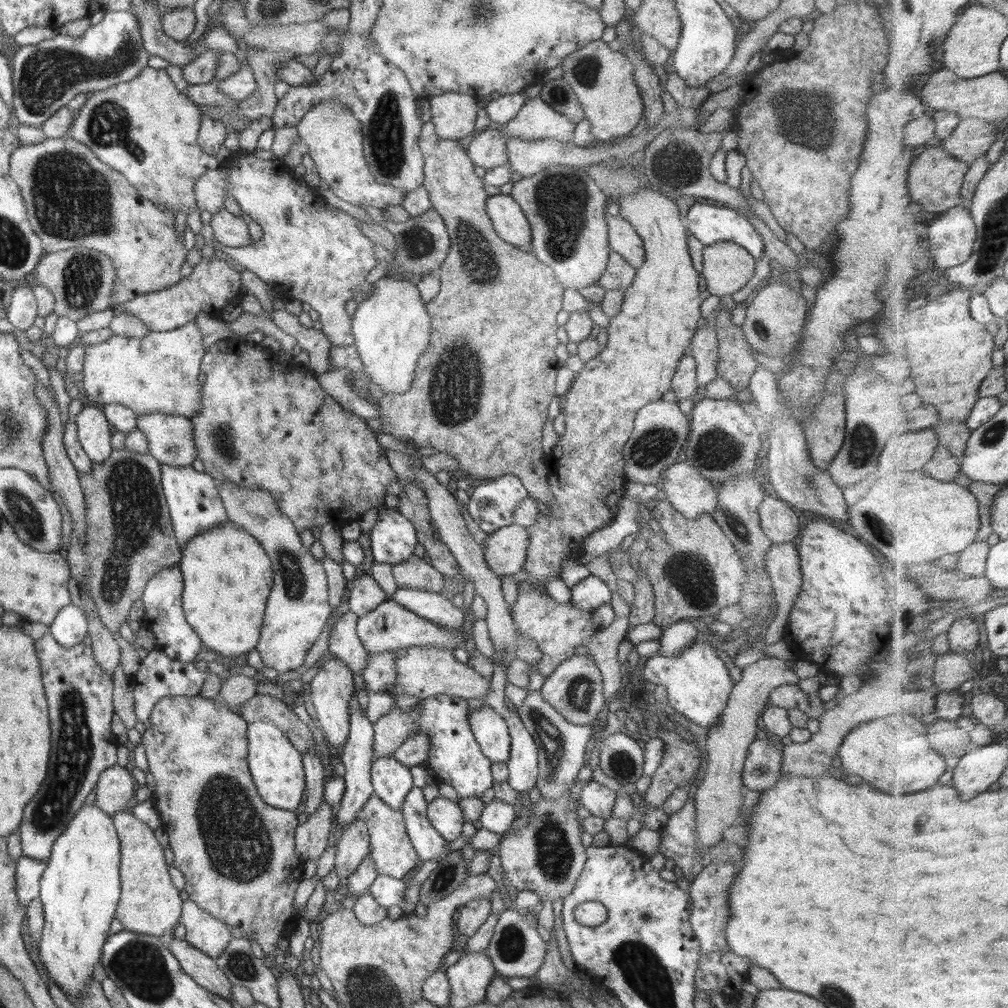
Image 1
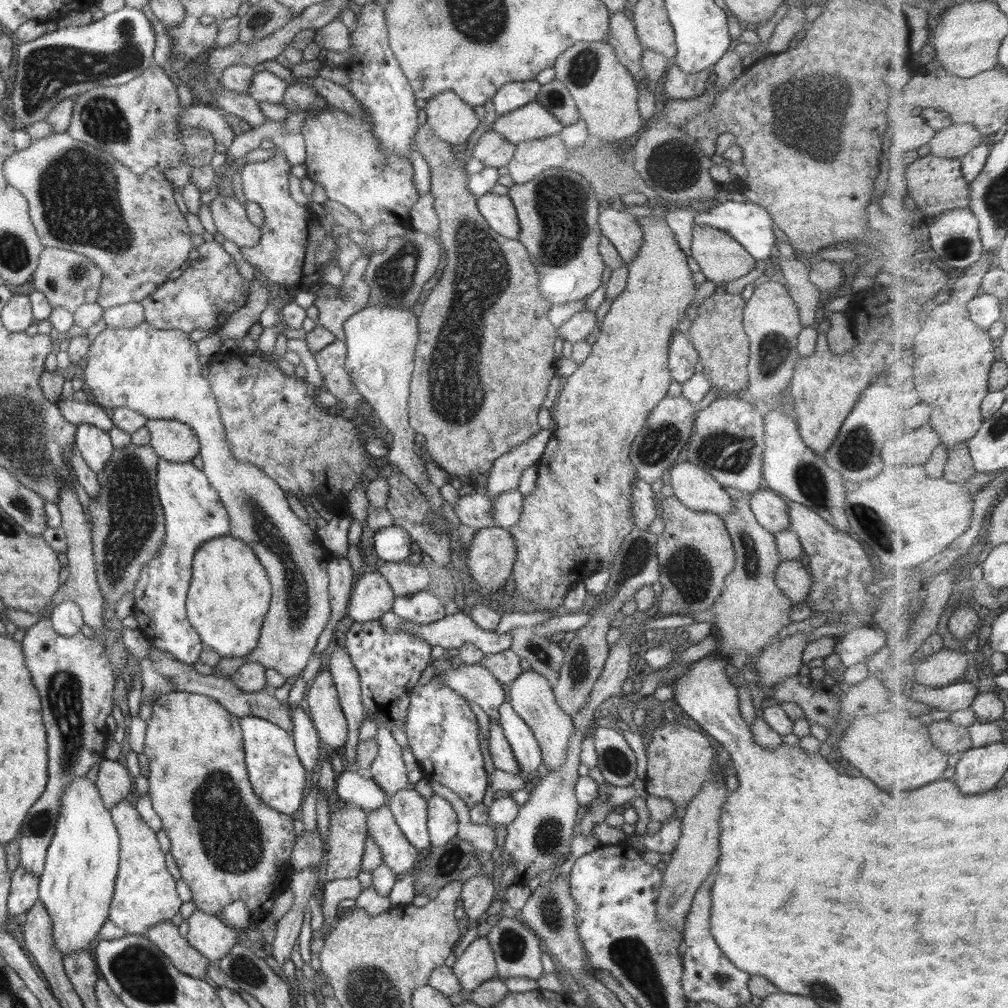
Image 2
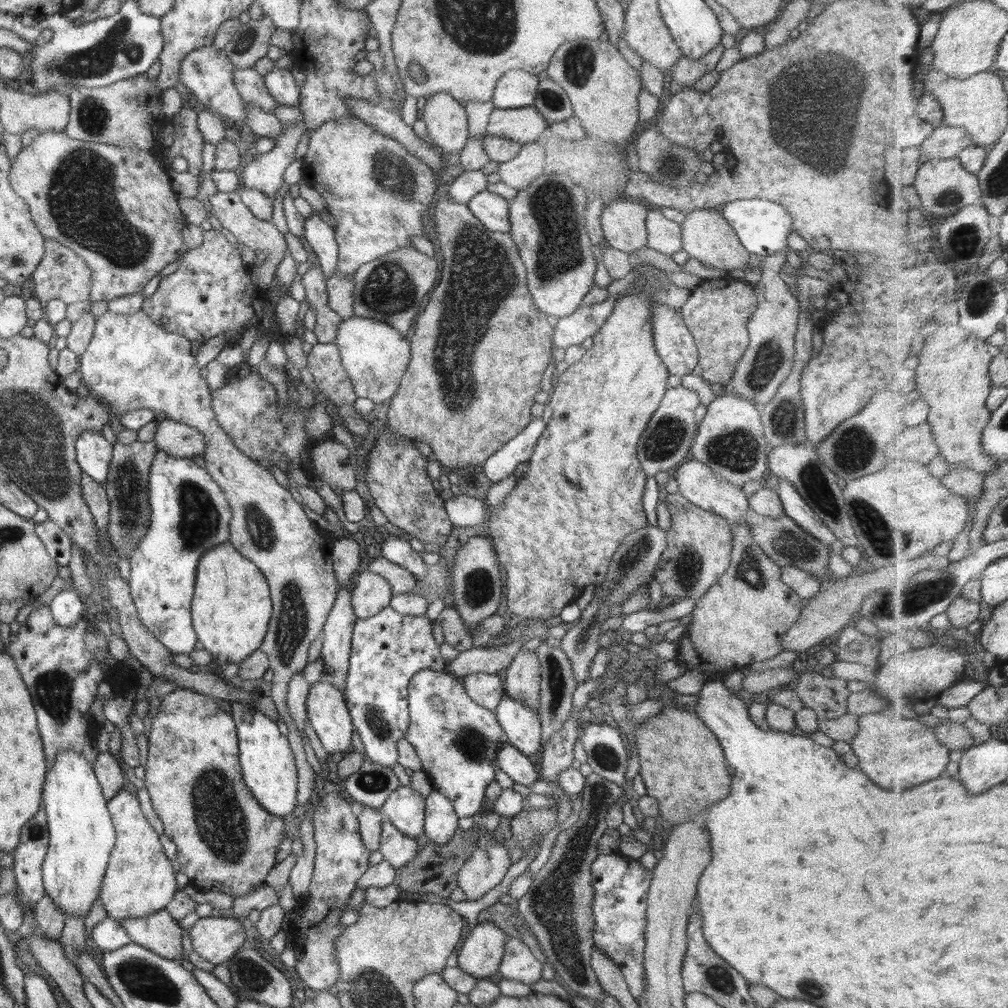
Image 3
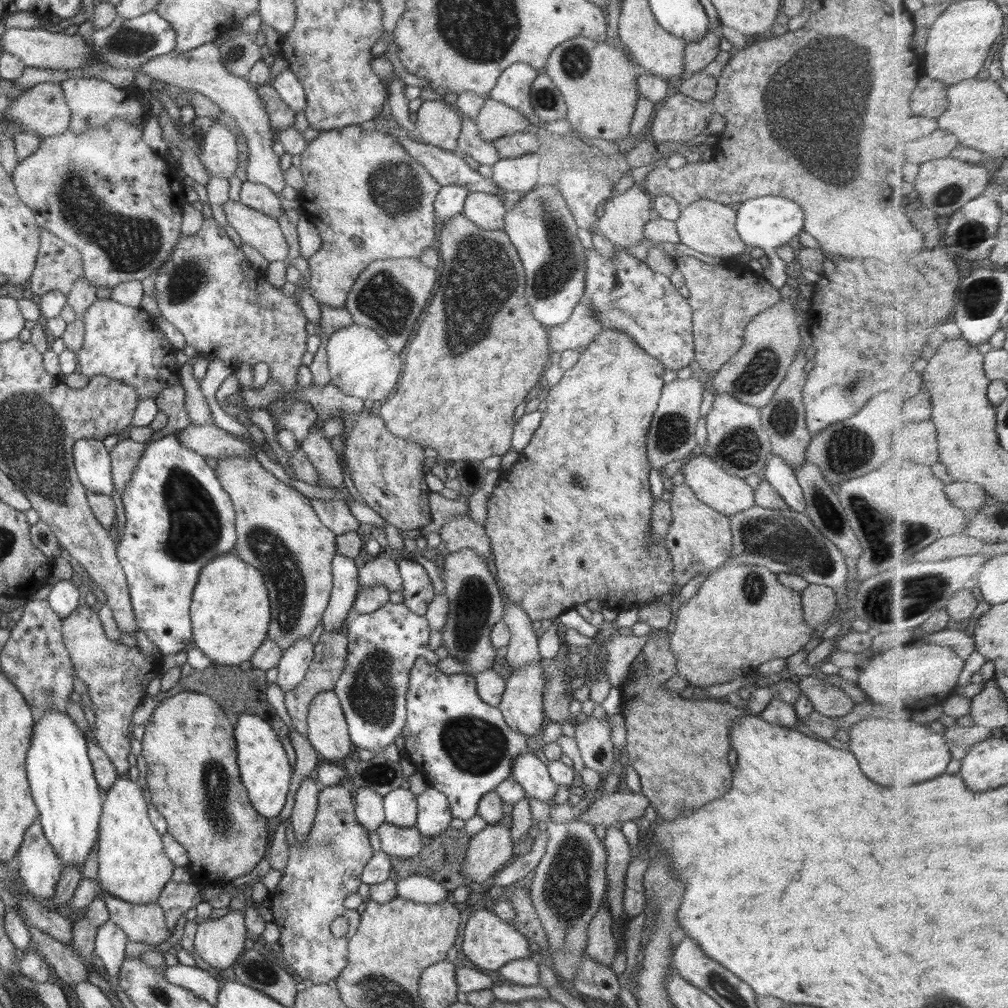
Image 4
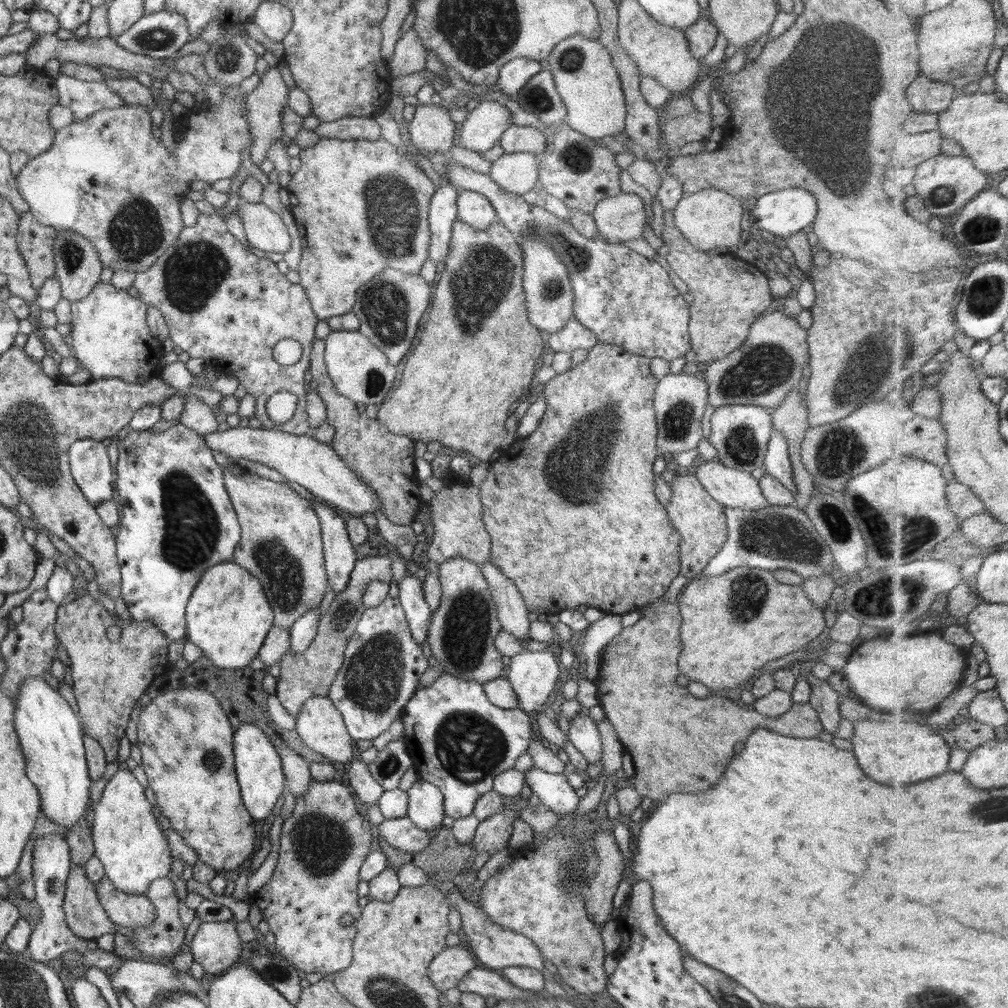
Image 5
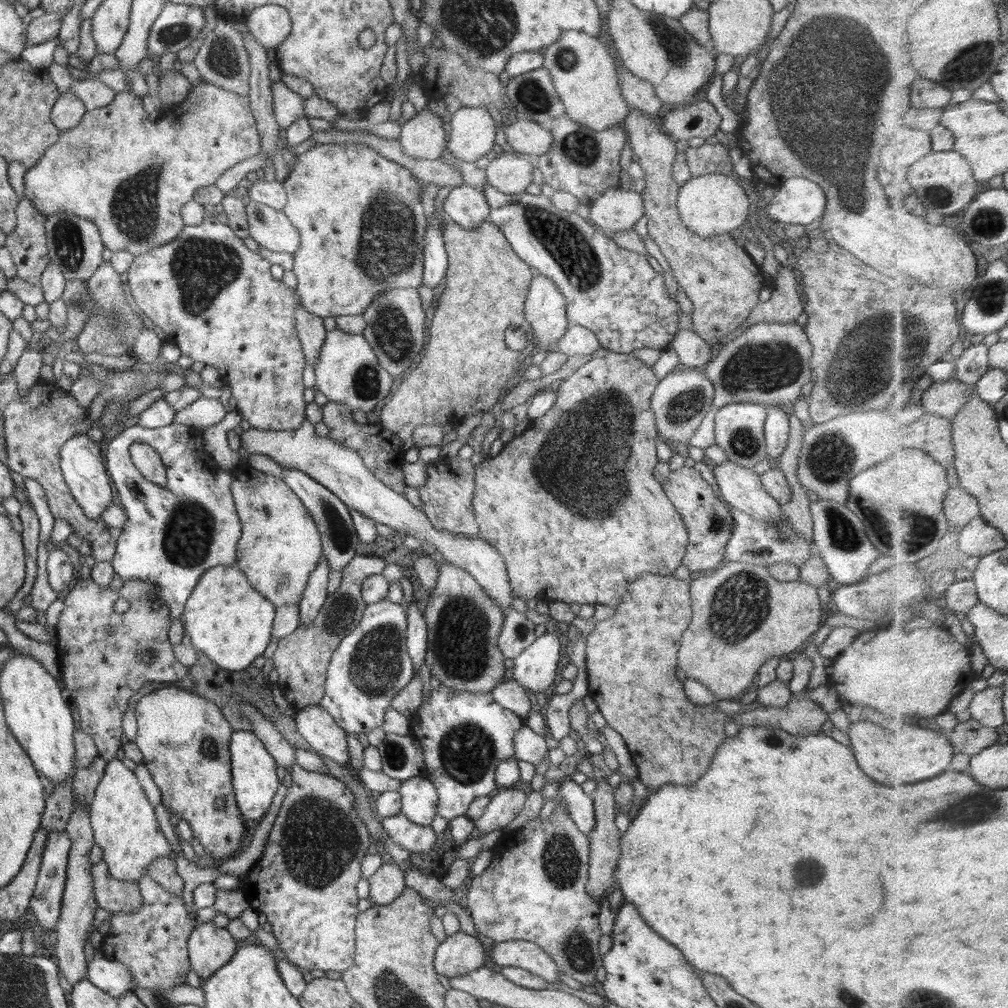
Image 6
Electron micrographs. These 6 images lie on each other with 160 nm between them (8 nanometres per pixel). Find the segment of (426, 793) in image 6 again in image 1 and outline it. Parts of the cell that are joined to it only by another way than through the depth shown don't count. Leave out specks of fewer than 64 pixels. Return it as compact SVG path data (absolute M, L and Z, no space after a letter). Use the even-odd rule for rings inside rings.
M438 796L428 803L427 817L432 828L448 843L461 836L465 816L459 803Z

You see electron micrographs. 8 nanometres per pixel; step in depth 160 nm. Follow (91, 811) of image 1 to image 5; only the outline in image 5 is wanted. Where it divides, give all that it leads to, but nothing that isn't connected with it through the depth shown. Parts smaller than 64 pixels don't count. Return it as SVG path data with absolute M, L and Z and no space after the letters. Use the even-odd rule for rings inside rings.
M26 676L20 685L20 693L14 698L14 728L16 729L22 752L26 761L26 774L30 782L38 789L41 817L47 817L53 823L69 832L85 816L90 795L92 779L89 777L82 728L73 708L38 676Z

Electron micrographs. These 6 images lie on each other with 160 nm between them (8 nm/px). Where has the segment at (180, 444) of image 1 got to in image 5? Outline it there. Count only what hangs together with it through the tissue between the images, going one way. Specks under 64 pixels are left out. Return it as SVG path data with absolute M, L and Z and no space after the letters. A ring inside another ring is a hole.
M253 423L248 427L230 427L223 432L216 430L205 434L204 440L210 450L219 450L236 460L246 458L274 468L286 480L297 482L315 498L325 500L348 514L373 515L375 510L379 510L381 502L373 487L361 480L331 445L320 443L309 433L296 436L278 429L268 430Z

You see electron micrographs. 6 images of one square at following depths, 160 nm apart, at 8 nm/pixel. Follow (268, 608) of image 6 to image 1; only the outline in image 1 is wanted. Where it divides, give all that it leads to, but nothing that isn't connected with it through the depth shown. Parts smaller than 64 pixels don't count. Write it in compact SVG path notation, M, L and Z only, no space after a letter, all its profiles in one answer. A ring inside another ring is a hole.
M228 519L186 542L178 565L184 578L186 621L206 648L232 658L254 650L274 577L270 558L258 541Z

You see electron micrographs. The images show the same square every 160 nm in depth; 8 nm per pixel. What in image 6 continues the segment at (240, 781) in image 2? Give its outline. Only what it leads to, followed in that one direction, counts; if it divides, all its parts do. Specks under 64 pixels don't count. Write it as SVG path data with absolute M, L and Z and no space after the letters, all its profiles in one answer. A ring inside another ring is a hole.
M164 687L140 698L133 709L138 727L134 742L143 754L141 763L149 770L160 789L161 804L176 813L179 820L186 820L192 827L193 838L204 846L205 852L213 858L214 862L219 863L234 856L239 852L246 838L244 836L246 819L235 801L232 784L229 744L234 730L231 724L212 701L194 695L194 692L173 687ZM218 798L224 798L225 803L222 808L216 807Z

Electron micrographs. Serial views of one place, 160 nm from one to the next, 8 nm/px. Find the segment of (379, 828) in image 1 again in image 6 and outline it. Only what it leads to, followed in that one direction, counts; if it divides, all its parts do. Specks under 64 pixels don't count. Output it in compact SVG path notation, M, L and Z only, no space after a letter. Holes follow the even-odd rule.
M401 812L394 816L381 817L381 826L391 840L411 853L430 851L440 837L431 826L414 824Z

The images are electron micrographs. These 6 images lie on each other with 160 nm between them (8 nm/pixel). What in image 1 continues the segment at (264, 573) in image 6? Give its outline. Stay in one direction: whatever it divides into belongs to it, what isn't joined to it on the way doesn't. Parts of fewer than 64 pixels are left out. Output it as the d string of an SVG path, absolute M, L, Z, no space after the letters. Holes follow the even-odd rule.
M194 320L171 331L149 331L141 338L113 334L101 344L86 345L83 362L84 378L79 383L82 397L86 403L100 407L112 403L121 404L133 410L137 415L163 412L191 419L203 407L202 384L198 382L198 374L200 374L201 362L206 350L202 343L203 335L200 333L198 323ZM229 480L218 481L218 488L227 517L258 541L270 558L274 572L274 586L270 589L255 649L268 668L274 668L278 673L296 670L305 662L306 653L332 615L325 568L314 559L310 549L303 547L300 533L292 521L280 512L270 492L239 486Z

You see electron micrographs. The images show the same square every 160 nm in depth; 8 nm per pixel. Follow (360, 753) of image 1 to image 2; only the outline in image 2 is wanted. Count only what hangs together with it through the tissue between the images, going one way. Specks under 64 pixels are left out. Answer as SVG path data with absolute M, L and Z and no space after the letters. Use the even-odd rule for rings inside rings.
M335 645L335 647L328 670L331 672L339 703L347 720L348 738L345 742L344 756L346 756L348 766L352 766L352 770L354 770L357 746L360 741L358 730L364 722L366 712L362 704L362 696L360 696L358 671L355 669L345 646Z

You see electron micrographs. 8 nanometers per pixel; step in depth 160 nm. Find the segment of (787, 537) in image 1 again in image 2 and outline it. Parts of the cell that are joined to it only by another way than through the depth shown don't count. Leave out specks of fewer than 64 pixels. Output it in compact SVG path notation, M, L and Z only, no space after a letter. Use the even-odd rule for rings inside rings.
M765 487L758 489L750 494L749 505L756 520L770 534L791 528L787 501L774 491Z

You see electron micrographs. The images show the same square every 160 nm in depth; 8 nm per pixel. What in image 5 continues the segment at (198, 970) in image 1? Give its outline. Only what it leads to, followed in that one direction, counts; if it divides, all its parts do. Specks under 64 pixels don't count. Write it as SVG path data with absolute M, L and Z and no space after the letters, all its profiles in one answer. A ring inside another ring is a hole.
M104 875L95 885L98 900L114 924L120 926L150 926L155 919L156 909L144 895L126 894L118 890Z

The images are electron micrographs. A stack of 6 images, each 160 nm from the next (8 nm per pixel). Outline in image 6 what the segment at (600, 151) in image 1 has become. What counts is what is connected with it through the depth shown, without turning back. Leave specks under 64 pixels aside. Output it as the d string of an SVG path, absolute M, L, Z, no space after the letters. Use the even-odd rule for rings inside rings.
M503 153L489 162L485 169L487 182L506 194L524 192L532 184L535 164L532 158L521 153Z

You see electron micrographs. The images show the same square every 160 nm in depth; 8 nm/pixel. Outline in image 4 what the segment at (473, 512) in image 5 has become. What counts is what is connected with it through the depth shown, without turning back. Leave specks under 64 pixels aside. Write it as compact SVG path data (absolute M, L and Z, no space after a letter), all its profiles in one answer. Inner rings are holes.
M468 511L450 519L440 530L441 540L446 544L448 554L462 548L474 549L480 558L484 558L484 562L488 566L492 546L483 526L472 521Z

